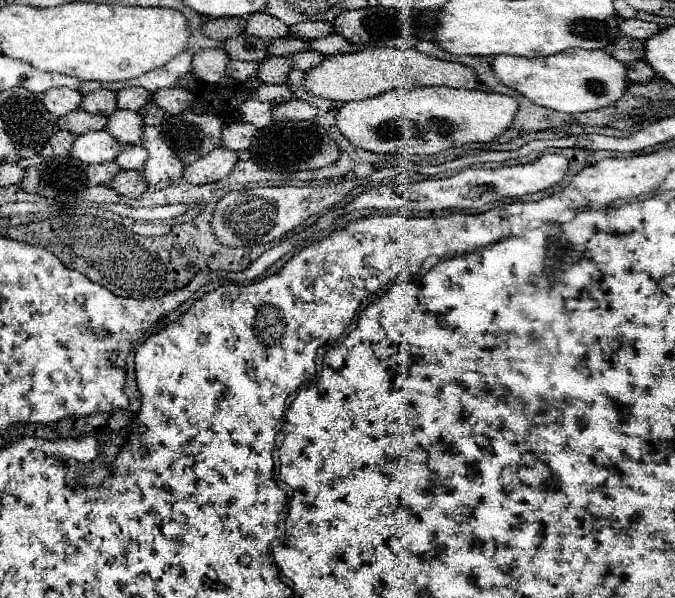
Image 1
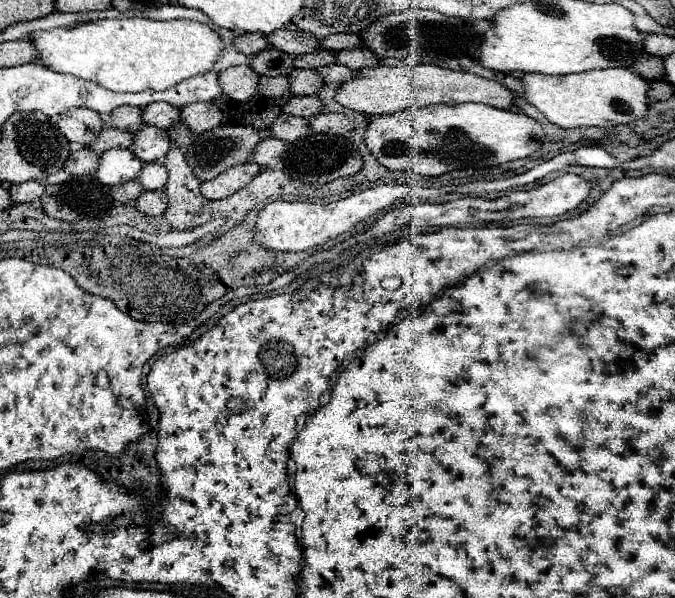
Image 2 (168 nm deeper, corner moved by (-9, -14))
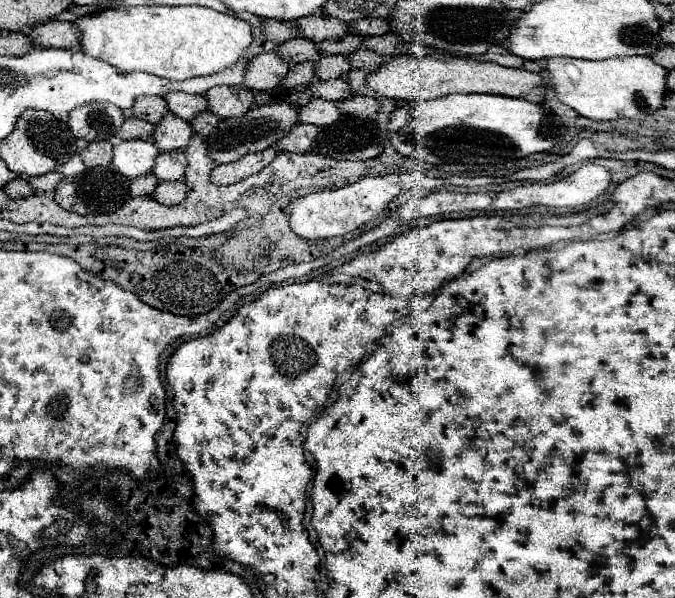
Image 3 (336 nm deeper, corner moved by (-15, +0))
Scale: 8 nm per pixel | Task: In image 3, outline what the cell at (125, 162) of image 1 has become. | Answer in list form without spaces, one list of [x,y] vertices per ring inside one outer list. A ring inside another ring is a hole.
[[[163,152],[157,156],[153,174],[165,182],[165,180],[181,180],[185,176],[187,168],[187,158],[183,152]]]

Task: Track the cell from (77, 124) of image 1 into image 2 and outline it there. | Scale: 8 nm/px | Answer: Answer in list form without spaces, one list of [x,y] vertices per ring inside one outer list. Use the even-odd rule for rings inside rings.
[[[103,128],[93,138],[93,144],[89,144],[89,148],[95,150],[97,154],[103,154],[105,150],[111,150],[111,148],[129,148],[131,144],[133,144],[133,136],[129,132],[123,132],[117,128]]]

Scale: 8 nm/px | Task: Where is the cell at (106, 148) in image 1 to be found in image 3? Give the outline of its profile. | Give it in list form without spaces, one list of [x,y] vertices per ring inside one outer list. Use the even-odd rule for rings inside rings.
[[[125,140],[113,148],[113,166],[127,178],[149,174],[161,150],[151,140]]]

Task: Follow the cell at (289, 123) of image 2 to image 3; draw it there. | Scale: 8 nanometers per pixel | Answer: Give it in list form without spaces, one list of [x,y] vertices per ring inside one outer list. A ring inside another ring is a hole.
[[[313,98],[307,106],[299,108],[299,122],[315,124],[315,126],[331,126],[341,118],[341,112],[339,112],[337,104],[339,102]]]

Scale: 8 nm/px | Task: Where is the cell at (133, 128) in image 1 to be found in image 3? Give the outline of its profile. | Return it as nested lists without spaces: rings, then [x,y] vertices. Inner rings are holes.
[[[165,114],[165,118],[155,126],[155,146],[163,152],[167,150],[185,150],[187,144],[191,142],[193,128],[187,120],[175,116],[175,114]]]

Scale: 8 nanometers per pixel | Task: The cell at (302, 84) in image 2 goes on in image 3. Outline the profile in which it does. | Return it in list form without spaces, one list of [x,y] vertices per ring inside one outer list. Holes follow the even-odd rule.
[[[321,54],[319,60],[315,62],[317,70],[315,70],[315,76],[319,80],[333,80],[333,78],[341,78],[341,76],[347,76],[349,70],[351,70],[351,64],[347,60],[347,56],[341,56],[341,54],[335,54],[335,56],[325,56]]]

